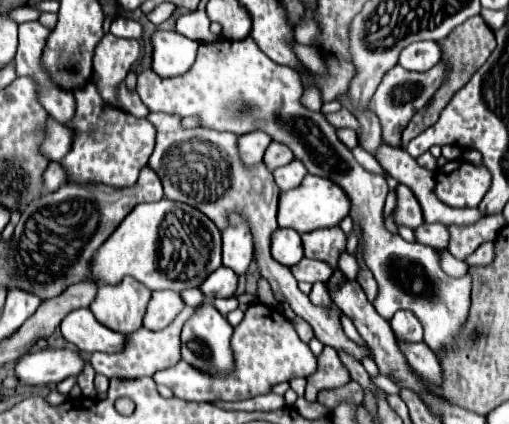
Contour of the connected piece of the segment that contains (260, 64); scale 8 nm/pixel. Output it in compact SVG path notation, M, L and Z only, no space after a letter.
M246 37L242 41L222 39L216 43L208 43L208 45L202 43L198 47L198 55L196 55L194 65L180 77L162 79L152 69L140 71L136 91L150 111L176 113L180 117L198 115L200 125L206 129L230 131L236 135L244 135L244 133L250 133L256 129L266 131L274 141L288 145L292 149L294 157L304 163L308 173L332 179L348 195L348 199L352 203L350 217L362 229L362 245L364 245L362 247L362 259L380 285L378 297L374 301L376 311L384 319L390 319L400 309L412 311L416 317L420 317L420 323L424 327L424 343L434 353L444 353L448 347L454 345L454 337L458 335L460 327L466 323L468 311L470 311L470 283L472 283L470 275L466 275L462 279L452 279L452 277L444 275L444 271L440 269L440 263L438 263L438 251L436 249L420 245L420 243L408 243L400 235L390 233L384 227L382 209L384 209L384 199L388 195L386 179L382 175L370 173L362 165L358 165L358 161L352 157L352 151L340 143L340 139L336 137L336 129L324 119L322 113L312 113L300 105L302 85L300 85L300 77L296 71L292 71L290 67L274 63L270 57L266 57L260 51L260 47L250 37Z

